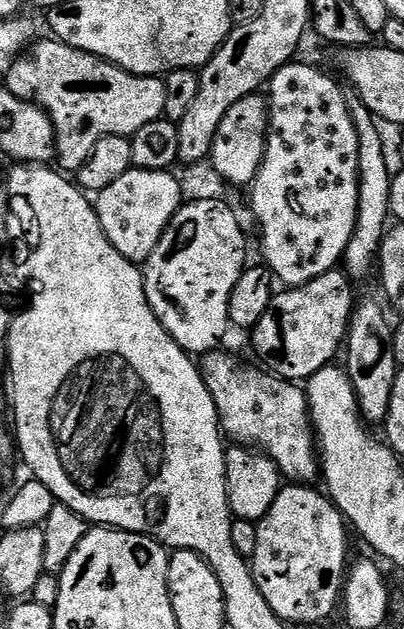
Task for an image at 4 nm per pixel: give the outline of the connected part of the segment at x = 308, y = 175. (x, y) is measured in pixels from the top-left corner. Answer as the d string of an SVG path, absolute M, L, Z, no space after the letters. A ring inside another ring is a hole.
M288 63L279 68L271 77L269 90L269 108L267 110L267 146L263 162L259 168L259 173L249 186L251 192L251 213L255 216L255 221L259 224L259 245L263 248L263 257L266 268L273 274L276 282L280 281L280 286L294 287L304 285L321 275L325 275L329 270L336 268L342 262L345 251L349 247L349 239L355 230L355 220L357 219L357 203L359 202L359 190L353 187L353 166L357 161L359 152L359 140L355 134L355 128L351 122L351 116L347 110L347 98L344 90L339 90L340 82L330 77L327 73L322 73L315 65L295 65Z

